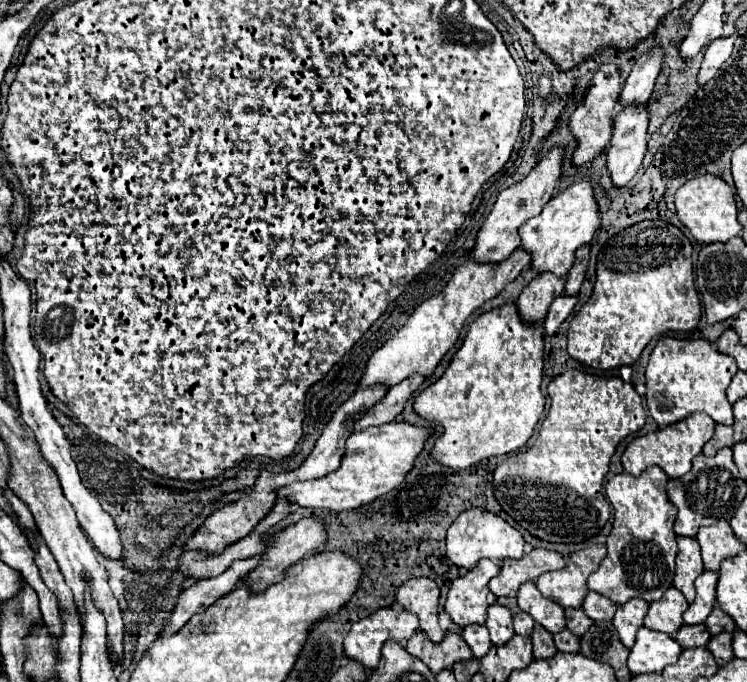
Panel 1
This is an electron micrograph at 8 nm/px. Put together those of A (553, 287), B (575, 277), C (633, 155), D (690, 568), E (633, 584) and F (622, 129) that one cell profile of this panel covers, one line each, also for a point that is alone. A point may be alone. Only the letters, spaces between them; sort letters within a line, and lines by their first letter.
A
B
C F
D
E

